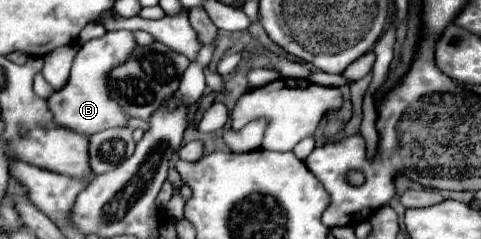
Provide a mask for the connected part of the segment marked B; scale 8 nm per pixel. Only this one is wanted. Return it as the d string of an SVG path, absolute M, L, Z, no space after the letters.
M107 31L103 37L83 43L79 53L75 55L67 85L49 97L49 107L55 117L53 121L89 135L93 135L95 131L103 131L107 127L125 127L129 117L123 115L123 111L119 111L119 105L107 95L105 81L107 71L111 71L111 67L117 67L127 57L127 53L133 51L133 47L135 41L131 31Z

